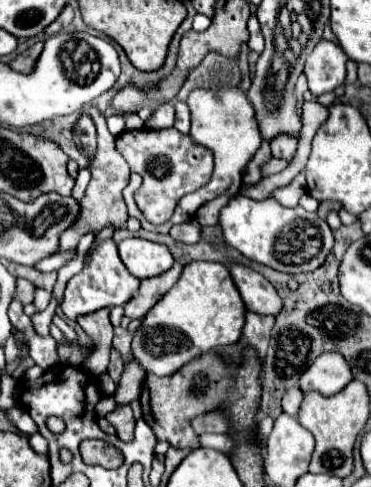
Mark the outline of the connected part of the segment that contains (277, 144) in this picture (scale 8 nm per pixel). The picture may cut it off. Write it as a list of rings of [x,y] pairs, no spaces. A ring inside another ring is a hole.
[[[280,135],[270,143],[272,156],[284,159],[288,163],[294,159],[296,147],[298,147],[298,141],[296,141],[296,137],[290,137],[290,135]]]

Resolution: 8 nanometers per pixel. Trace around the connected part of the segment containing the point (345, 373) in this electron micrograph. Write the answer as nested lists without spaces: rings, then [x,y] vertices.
[[[322,353],[302,375],[300,389],[304,393],[318,391],[320,395],[336,395],[352,381],[352,371],[340,353]]]

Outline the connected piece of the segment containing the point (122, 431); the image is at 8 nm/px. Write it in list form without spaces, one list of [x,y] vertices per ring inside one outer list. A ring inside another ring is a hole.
[[[120,405],[116,407],[114,413],[106,415],[106,419],[110,421],[110,425],[114,425],[118,437],[122,441],[130,441],[132,439],[132,431],[134,431],[134,417],[132,417],[132,409],[128,405]]]

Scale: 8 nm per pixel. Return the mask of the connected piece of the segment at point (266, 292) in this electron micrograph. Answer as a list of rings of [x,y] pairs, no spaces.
[[[230,263],[230,273],[248,311],[278,315],[278,311],[282,309],[282,299],[268,279],[242,263]]]

